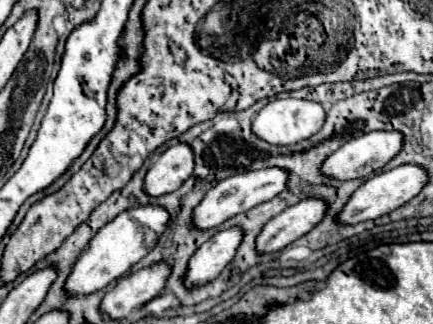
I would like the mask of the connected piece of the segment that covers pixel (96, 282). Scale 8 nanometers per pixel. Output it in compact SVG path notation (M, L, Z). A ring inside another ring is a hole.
M153 205L131 207L119 213L113 221L109 221L105 227L101 227L95 233L95 237L89 241L89 247L73 263L71 273L65 281L67 295L79 297L79 295L95 293L107 287L111 281L129 273L129 269L155 247L159 235L165 231L167 221L169 221L169 213L163 207L153 207Z

